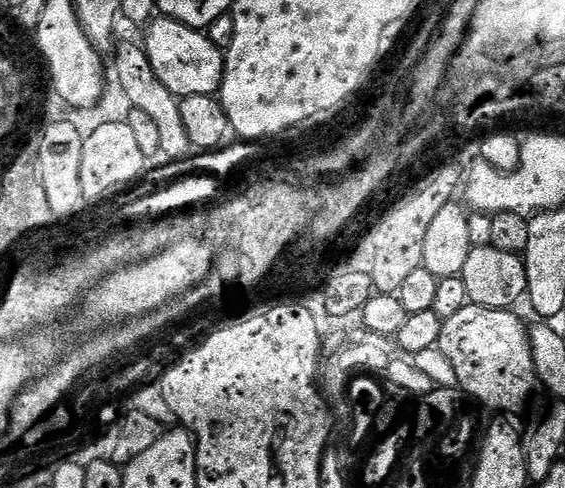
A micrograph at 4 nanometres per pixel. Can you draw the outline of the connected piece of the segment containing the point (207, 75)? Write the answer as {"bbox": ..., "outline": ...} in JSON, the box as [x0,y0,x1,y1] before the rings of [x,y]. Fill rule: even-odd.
{"bbox":[145,16,225,99],"outline":[[[166,16],[156,17],[146,30],[145,49],[149,64],[153,72],[157,72],[157,80],[161,80],[161,84],[165,84],[169,92],[173,92],[178,99],[206,94],[218,95],[219,87],[223,85],[225,54],[211,42],[203,30],[194,30],[192,26]]]}

